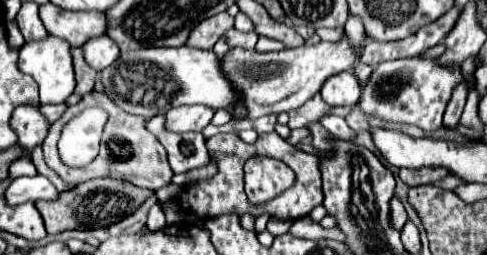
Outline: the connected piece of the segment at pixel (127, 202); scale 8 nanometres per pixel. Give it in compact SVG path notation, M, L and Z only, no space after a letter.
M95 178L87 180L71 190L59 192L55 200L37 200L35 206L45 220L45 228L49 234L65 232L65 230L91 230L91 228L107 228L125 216L133 214L149 196L151 190L135 188L133 184L113 180L113 178Z

